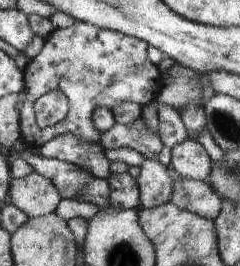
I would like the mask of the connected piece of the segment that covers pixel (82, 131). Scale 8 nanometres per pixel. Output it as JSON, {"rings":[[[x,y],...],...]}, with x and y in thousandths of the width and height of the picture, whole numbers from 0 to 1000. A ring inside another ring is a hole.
{"rings":[[[317,75],[283,105],[238,105],[183,162],[183,180],[104,244],[108,357],[83,417],[88,523],[133,556],[175,556],[200,530],[271,504],[417,541],[425,496],[392,462],[392,417],[413,406],[479,410],[500,387],[554,383],[621,395],[658,383],[683,331],[675,271],[629,237],[621,165],[563,135],[417,105]],[[250,335],[288,380],[288,421],[271,447],[171,485],[146,447],[146,387],[188,350]]]}

